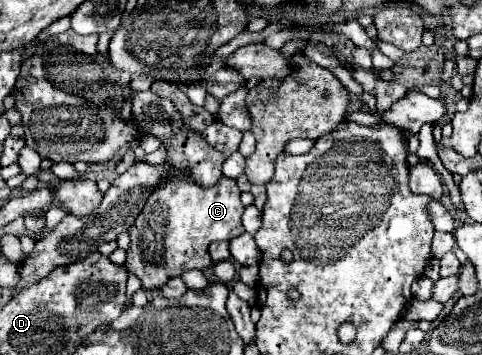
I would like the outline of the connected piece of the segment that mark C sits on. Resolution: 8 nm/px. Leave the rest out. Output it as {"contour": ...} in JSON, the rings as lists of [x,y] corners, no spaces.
{"contour":[[[176,172],[174,180],[150,194],[146,208],[130,226],[132,244],[124,268],[140,278],[146,290],[160,290],[170,278],[188,270],[206,270],[210,268],[208,244],[212,240],[232,240],[244,234],[242,212],[244,206],[236,180],[222,176],[214,188],[204,190],[190,182],[186,174]]]}

